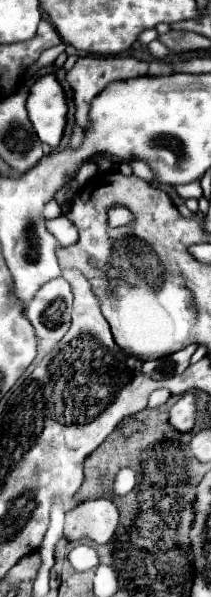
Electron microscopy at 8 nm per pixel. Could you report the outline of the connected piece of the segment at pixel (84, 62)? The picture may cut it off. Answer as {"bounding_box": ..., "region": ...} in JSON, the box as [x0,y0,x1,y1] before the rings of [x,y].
{"bounding_box":[67,57,149,133],"region":[[[79,57],[73,69],[67,73],[67,81],[75,91],[75,117],[83,133],[89,125],[89,107],[93,97],[99,95],[107,87],[107,83],[141,77],[147,73],[147,69],[149,65],[135,57]]]}

